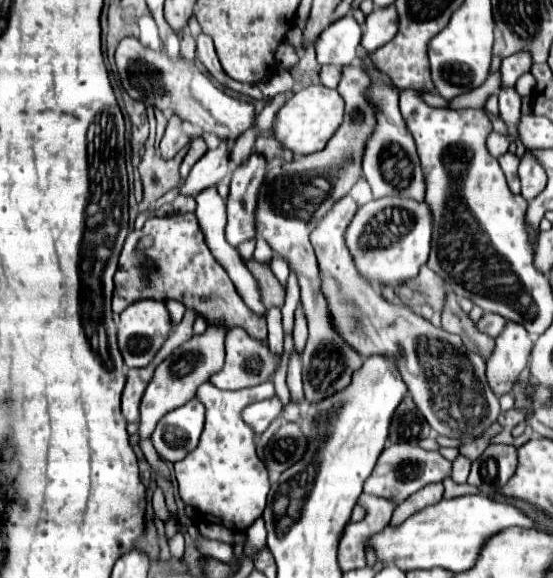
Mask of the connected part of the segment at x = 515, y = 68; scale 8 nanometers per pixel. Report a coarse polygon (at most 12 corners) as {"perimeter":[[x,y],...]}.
{"perimeter":[[528,52],[504,58],[500,64],[502,88],[512,88],[530,72]]}

